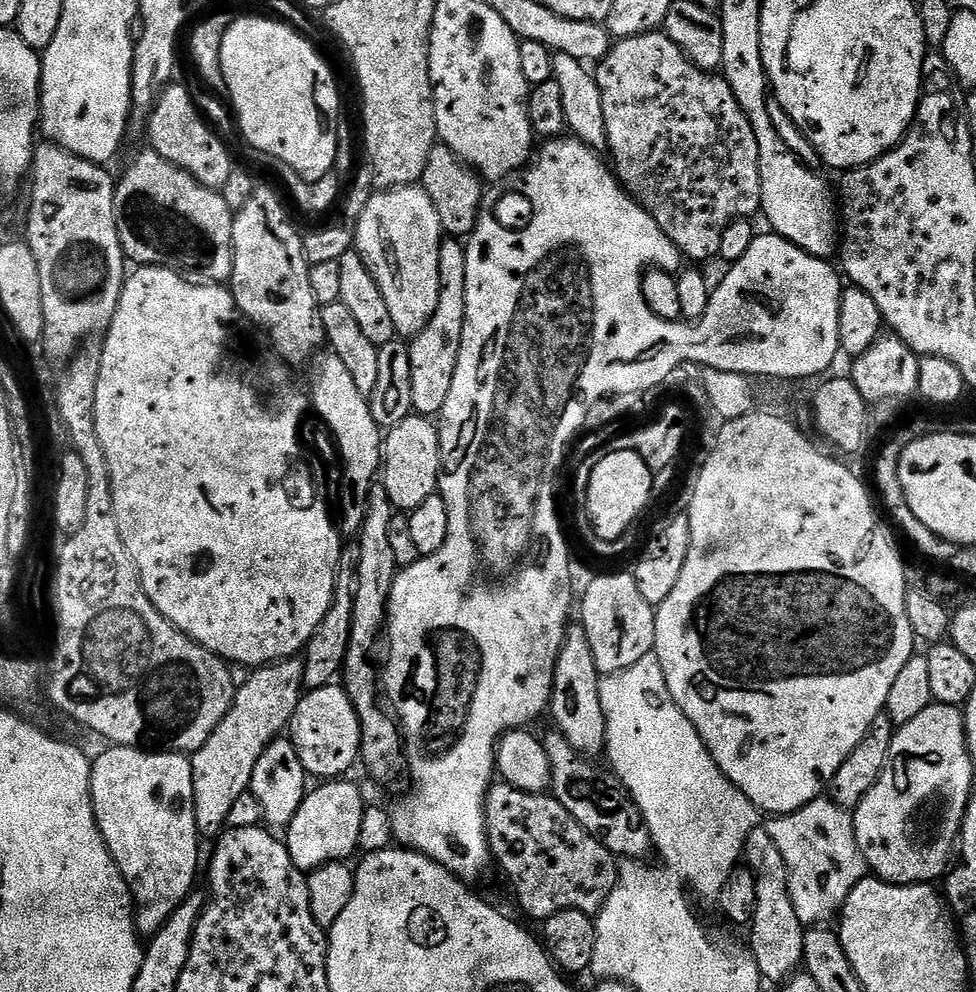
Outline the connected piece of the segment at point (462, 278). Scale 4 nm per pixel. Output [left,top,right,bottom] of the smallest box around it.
[410,239,466,418]

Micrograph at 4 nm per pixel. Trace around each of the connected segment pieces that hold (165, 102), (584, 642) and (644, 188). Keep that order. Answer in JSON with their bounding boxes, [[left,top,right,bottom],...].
[[146,83,234,190],[550,622,606,758],[594,30,762,262]]

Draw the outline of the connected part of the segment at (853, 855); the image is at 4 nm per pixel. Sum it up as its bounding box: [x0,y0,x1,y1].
[766,798,866,926]

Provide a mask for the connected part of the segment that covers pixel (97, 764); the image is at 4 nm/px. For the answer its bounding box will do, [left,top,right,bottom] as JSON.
[92,746,202,938]

